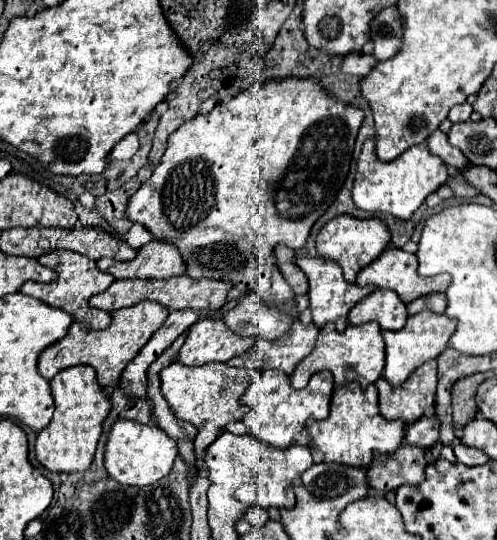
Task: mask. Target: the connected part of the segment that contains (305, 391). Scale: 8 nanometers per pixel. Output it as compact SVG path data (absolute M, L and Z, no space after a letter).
M253 371L249 375L249 387L241 397L241 405L249 411L245 415L245 425L253 437L275 449L285 449L293 443L293 437L305 429L309 419L325 419L329 415L329 401L333 393L333 377L329 371L315 373L307 387L293 389L289 377L281 371Z

